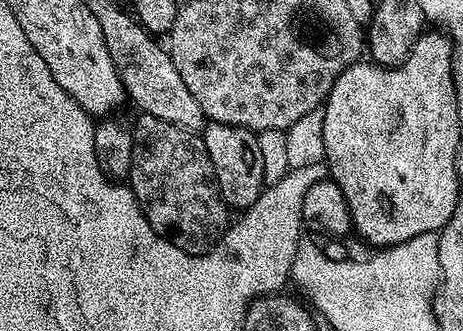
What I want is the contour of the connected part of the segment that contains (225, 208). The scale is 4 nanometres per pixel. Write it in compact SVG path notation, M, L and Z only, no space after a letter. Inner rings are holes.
M140 114L132 131L132 167L127 181L130 193L138 200L150 228L158 236L162 236L170 244L182 248L182 252L197 256L205 250L211 250L229 229L230 207L224 203L220 189L216 183L214 164L210 164L210 156L204 147L204 139L199 133L183 130L174 124L166 124L166 120L158 120L149 114Z

